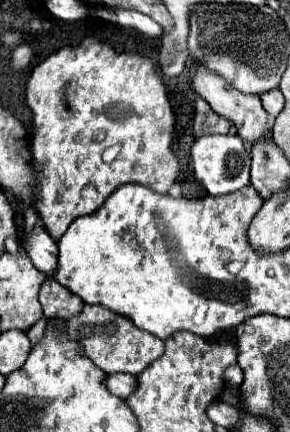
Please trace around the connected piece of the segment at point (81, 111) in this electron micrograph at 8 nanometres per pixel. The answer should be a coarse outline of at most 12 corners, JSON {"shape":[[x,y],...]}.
{"shape":[[85,38],[37,64],[35,210],[57,242],[113,190],[167,194],[151,58]]}

